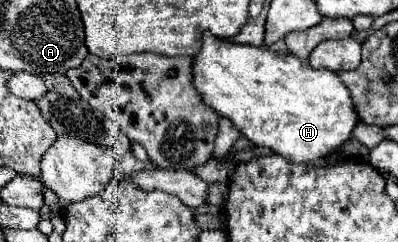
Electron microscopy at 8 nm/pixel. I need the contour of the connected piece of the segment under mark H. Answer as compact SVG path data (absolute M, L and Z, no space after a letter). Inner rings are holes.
M204 32L202 46L192 60L192 84L202 96L202 102L210 106L218 116L228 118L254 146L270 148L272 152L284 156L288 162L302 164L326 156L342 142L346 142L358 124L358 114L348 96L348 88L340 82L340 78L330 70L316 70L306 60L300 60L292 54L274 52L266 46L236 44Z

